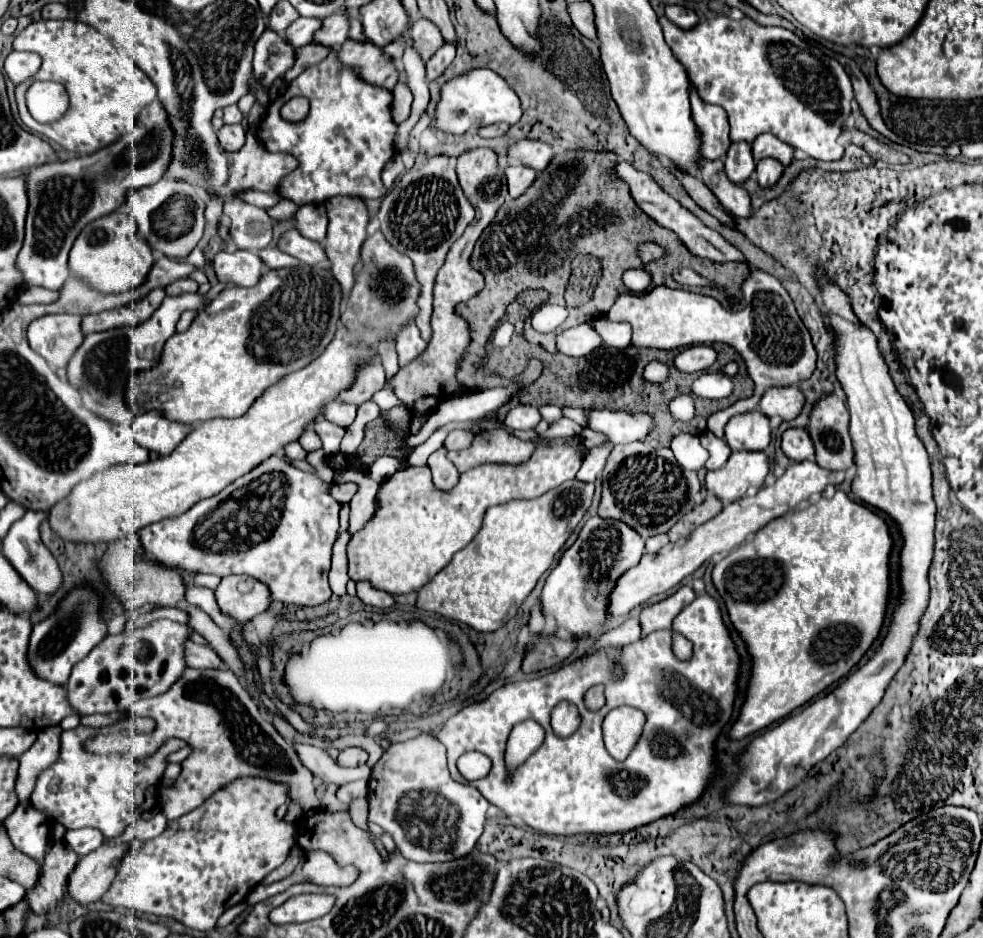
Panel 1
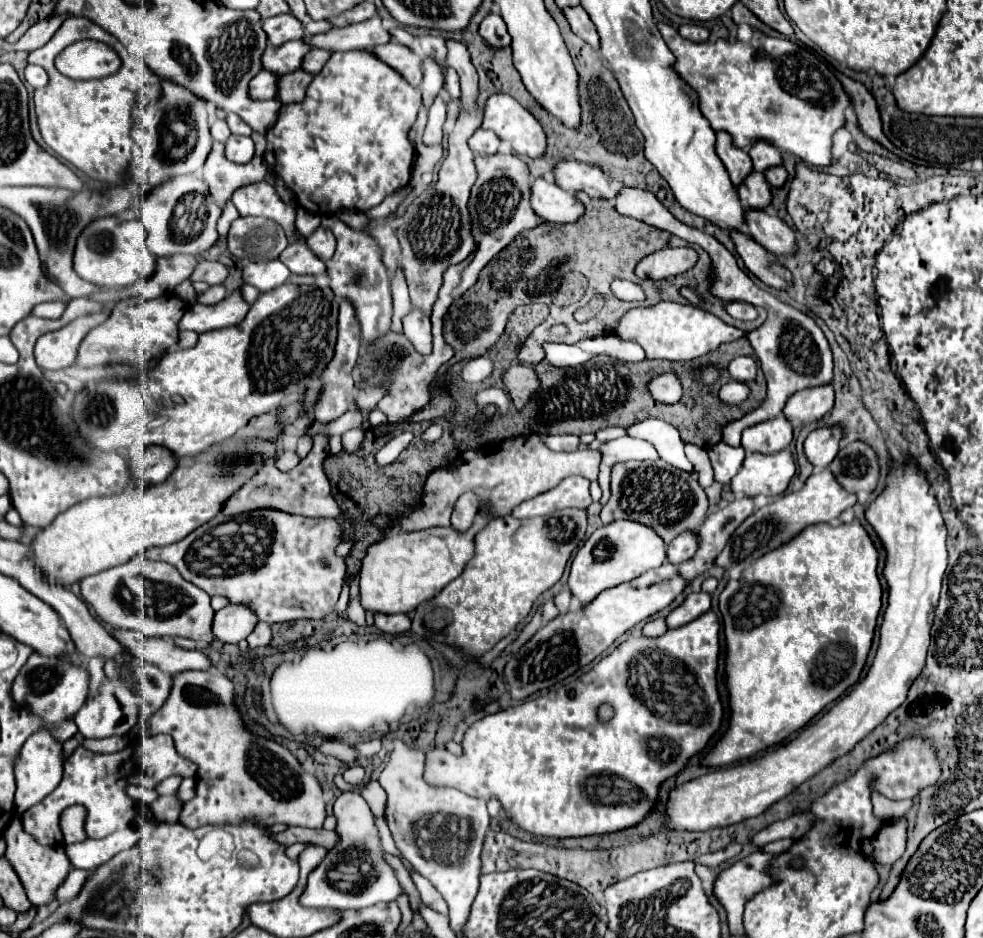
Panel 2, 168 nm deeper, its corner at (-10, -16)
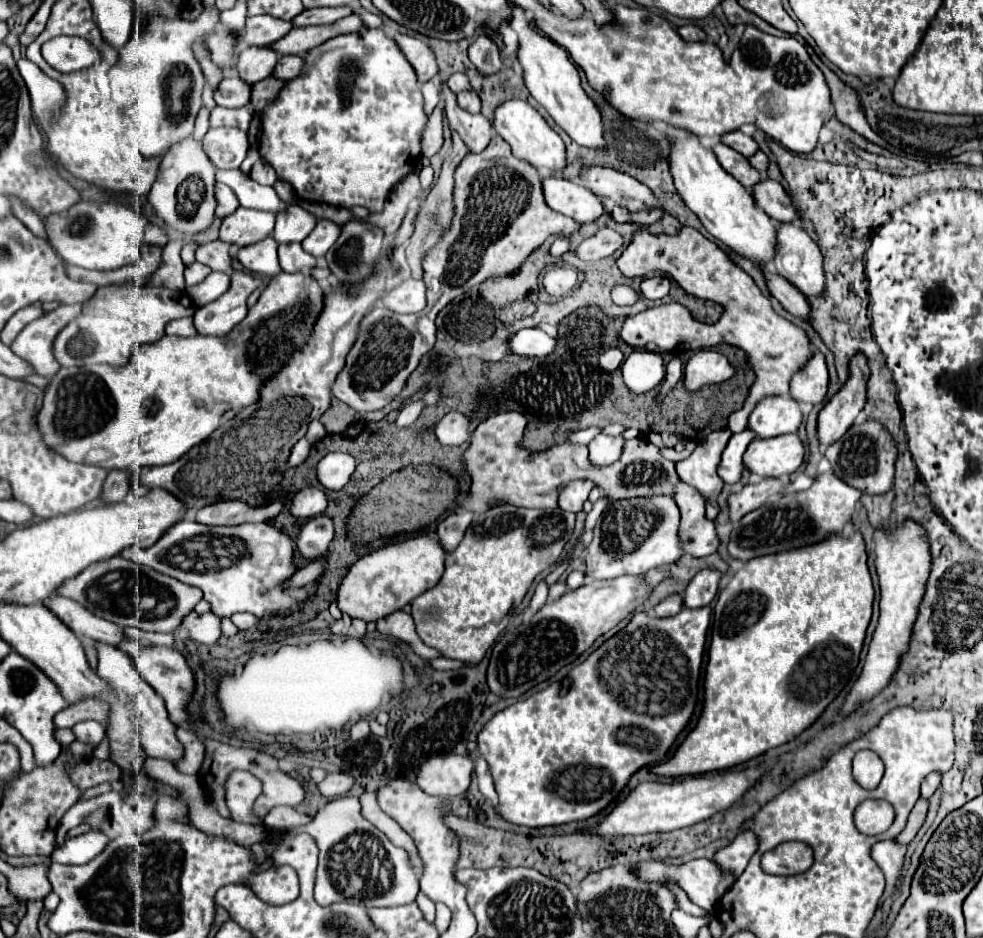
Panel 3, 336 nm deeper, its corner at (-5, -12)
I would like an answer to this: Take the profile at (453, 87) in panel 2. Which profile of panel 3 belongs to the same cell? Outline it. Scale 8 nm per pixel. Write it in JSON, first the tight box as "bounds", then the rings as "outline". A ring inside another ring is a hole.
{"bounds":[448,74,472,94],"outline":[[[452,74],[450,80],[448,80],[448,86],[452,88],[454,94],[464,92],[464,90],[472,90],[472,86],[470,86],[470,82],[468,82],[468,78],[464,74]]]}

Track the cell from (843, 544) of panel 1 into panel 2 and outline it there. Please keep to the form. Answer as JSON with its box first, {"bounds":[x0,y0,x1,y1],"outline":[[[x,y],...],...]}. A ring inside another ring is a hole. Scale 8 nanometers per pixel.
{"bounds":[703,520,883,766],"outline":[[[853,520],[851,524],[837,524],[837,526],[813,524],[811,528],[807,528],[807,532],[799,532],[799,536],[795,536],[795,540],[791,540],[791,544],[785,544],[783,548],[775,548],[775,552],[769,552],[767,556],[761,556],[751,566],[747,566],[739,580],[727,582],[727,586],[723,588],[723,592],[719,596],[719,610],[723,616],[727,650],[729,650],[727,652],[727,688],[729,688],[729,704],[731,704],[731,724],[729,724],[729,730],[725,732],[725,736],[717,742],[717,746],[703,760],[705,766],[727,766],[727,764],[751,758],[757,752],[763,752],[765,748],[783,742],[789,734],[803,728],[827,704],[835,702],[843,692],[847,692],[859,680],[863,666],[867,662],[871,644],[873,644],[877,616],[881,610],[883,588],[881,588],[879,576],[877,576],[877,564],[879,564],[879,550],[875,548],[871,536],[867,534],[867,530],[861,526],[859,520]]]}

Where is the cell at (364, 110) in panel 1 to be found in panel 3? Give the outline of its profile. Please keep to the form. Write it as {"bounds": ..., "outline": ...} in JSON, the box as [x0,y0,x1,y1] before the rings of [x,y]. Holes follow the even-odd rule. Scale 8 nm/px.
{"bounds":[260,26,426,212],"outline":[[[362,26],[358,32],[350,32],[346,36],[336,36],[330,38],[328,42],[320,44],[318,48],[312,48],[310,52],[304,54],[304,66],[300,76],[294,80],[286,82],[282,90],[278,92],[276,100],[262,110],[262,140],[260,140],[260,156],[276,170],[278,180],[290,182],[298,194],[298,198],[308,200],[308,202],[326,202],[332,206],[342,206],[342,208],[352,208],[352,206],[364,206],[370,212],[382,212],[384,202],[390,194],[390,190],[410,174],[414,168],[414,160],[420,156],[420,142],[422,142],[422,132],[426,128],[426,112],[424,112],[424,98],[420,94],[420,82],[418,76],[412,68],[412,64],[402,56],[402,50],[382,28],[366,28]]]}

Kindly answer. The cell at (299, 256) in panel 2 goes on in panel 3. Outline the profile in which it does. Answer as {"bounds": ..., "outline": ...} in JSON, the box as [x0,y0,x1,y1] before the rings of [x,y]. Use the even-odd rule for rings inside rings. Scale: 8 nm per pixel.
{"bounds":[278,244,316,272],"outline":[[[280,244],[278,258],[284,272],[306,272],[316,266],[316,258],[304,252],[300,244]]]}

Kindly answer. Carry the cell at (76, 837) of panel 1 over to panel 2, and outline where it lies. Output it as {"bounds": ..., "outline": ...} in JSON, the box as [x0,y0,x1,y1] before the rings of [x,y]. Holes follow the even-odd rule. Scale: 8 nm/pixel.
{"bounds":[65,824,153,870],"outline":[[[145,824],[145,826],[113,832],[101,840],[87,838],[79,844],[65,846],[65,852],[67,852],[67,856],[75,868],[95,870],[101,864],[105,864],[107,860],[111,860],[111,856],[115,856],[127,848],[133,848],[141,836],[147,836],[151,832],[151,828],[153,828],[151,824]]]}

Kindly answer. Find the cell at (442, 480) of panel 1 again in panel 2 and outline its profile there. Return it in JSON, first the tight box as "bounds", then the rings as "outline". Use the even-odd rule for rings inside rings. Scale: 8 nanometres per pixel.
{"bounds":[451,492,479,530],"outline":[[[465,492],[455,502],[455,508],[453,508],[453,514],[451,514],[451,526],[455,530],[467,530],[471,526],[477,510],[479,510],[479,500],[475,500],[473,492]]]}

